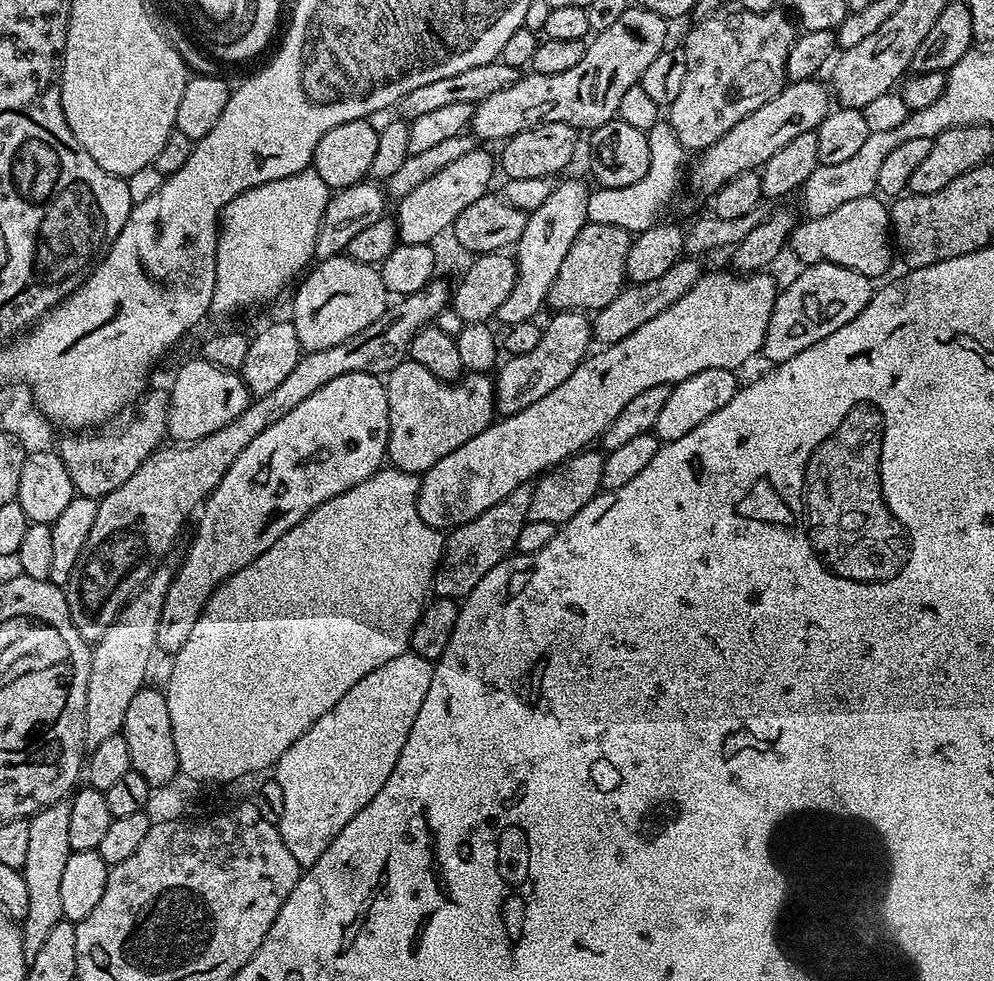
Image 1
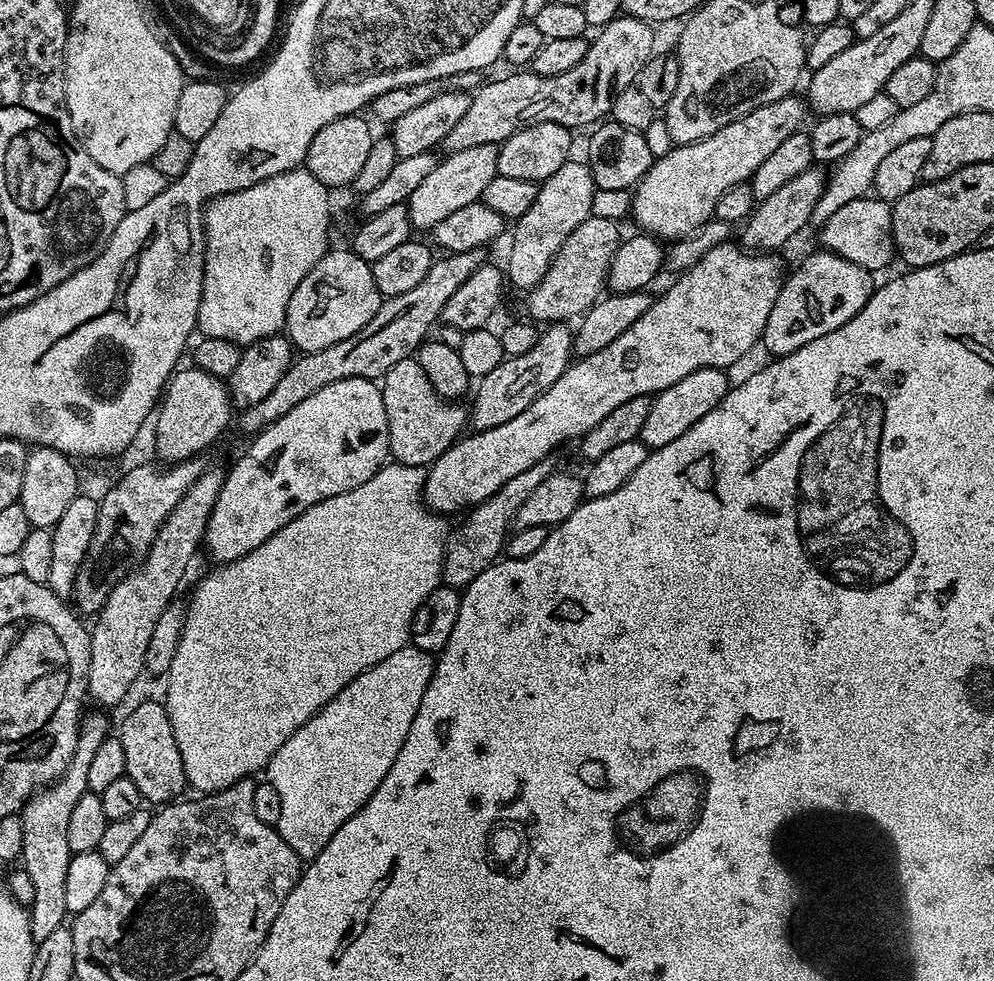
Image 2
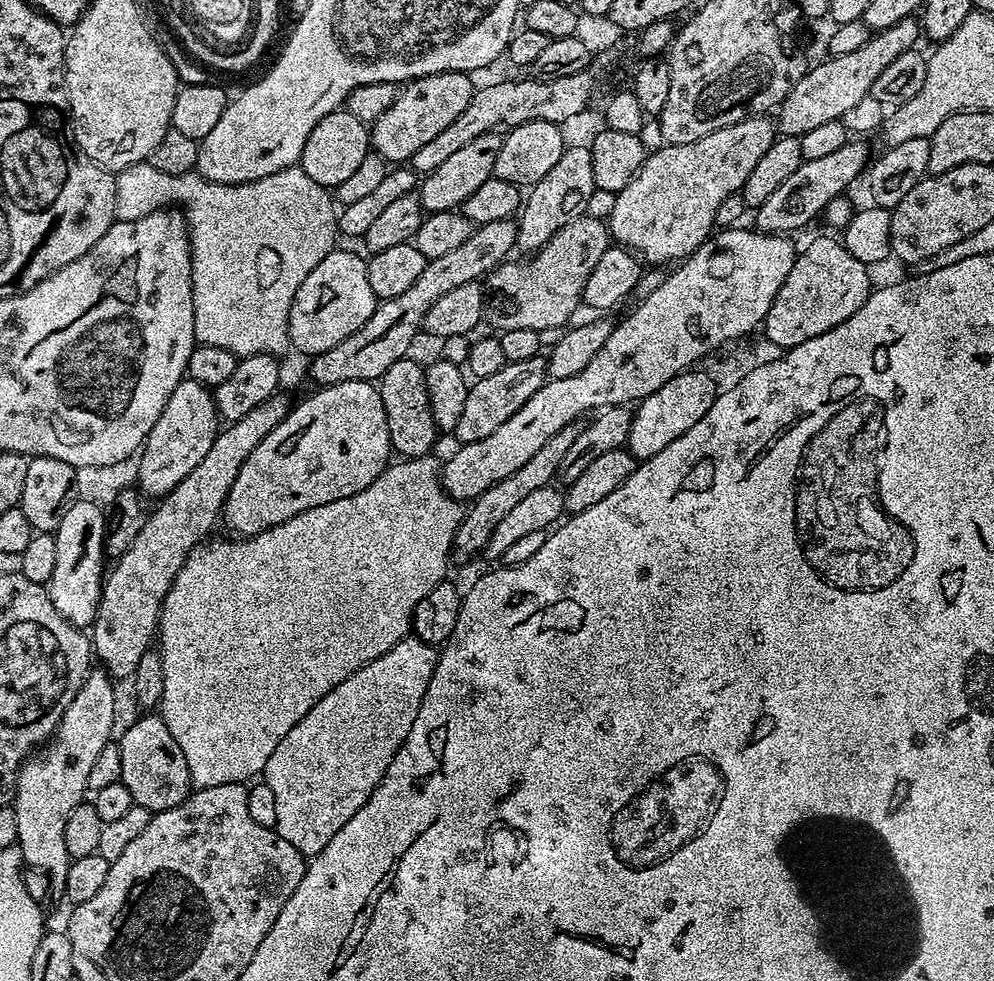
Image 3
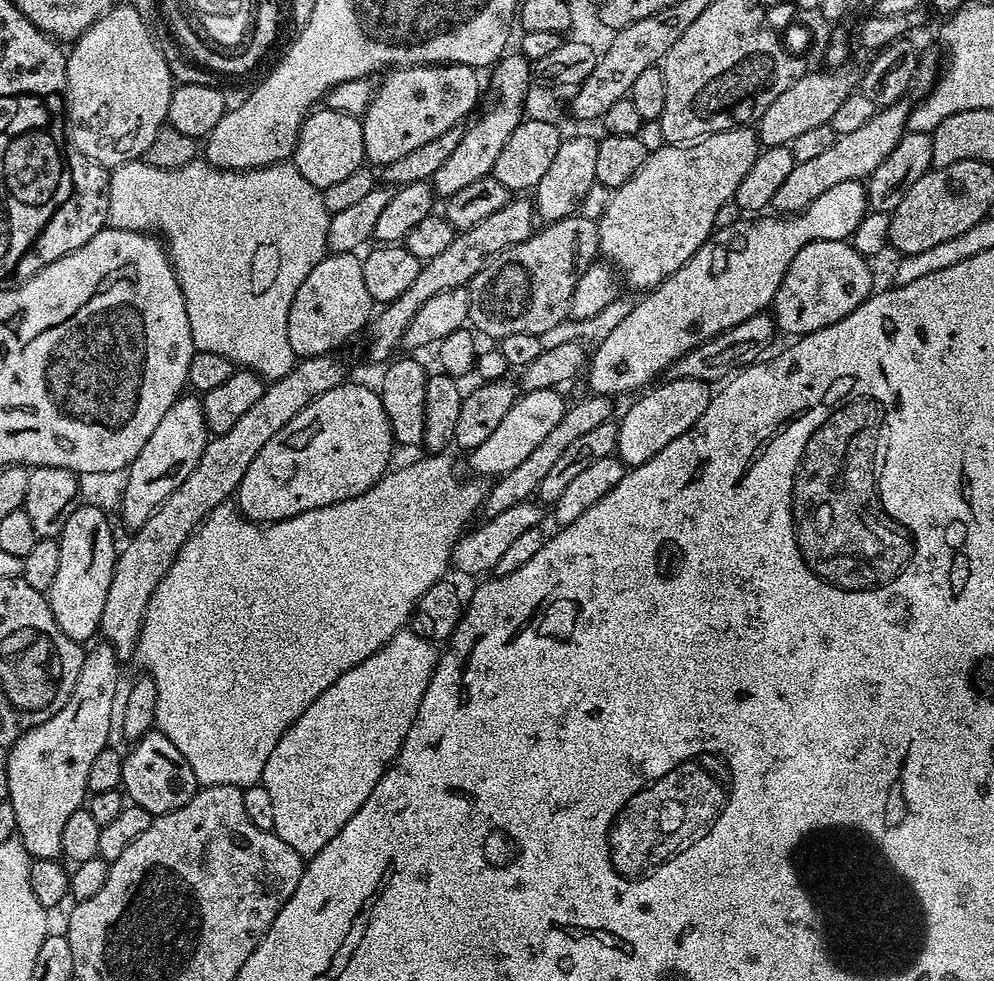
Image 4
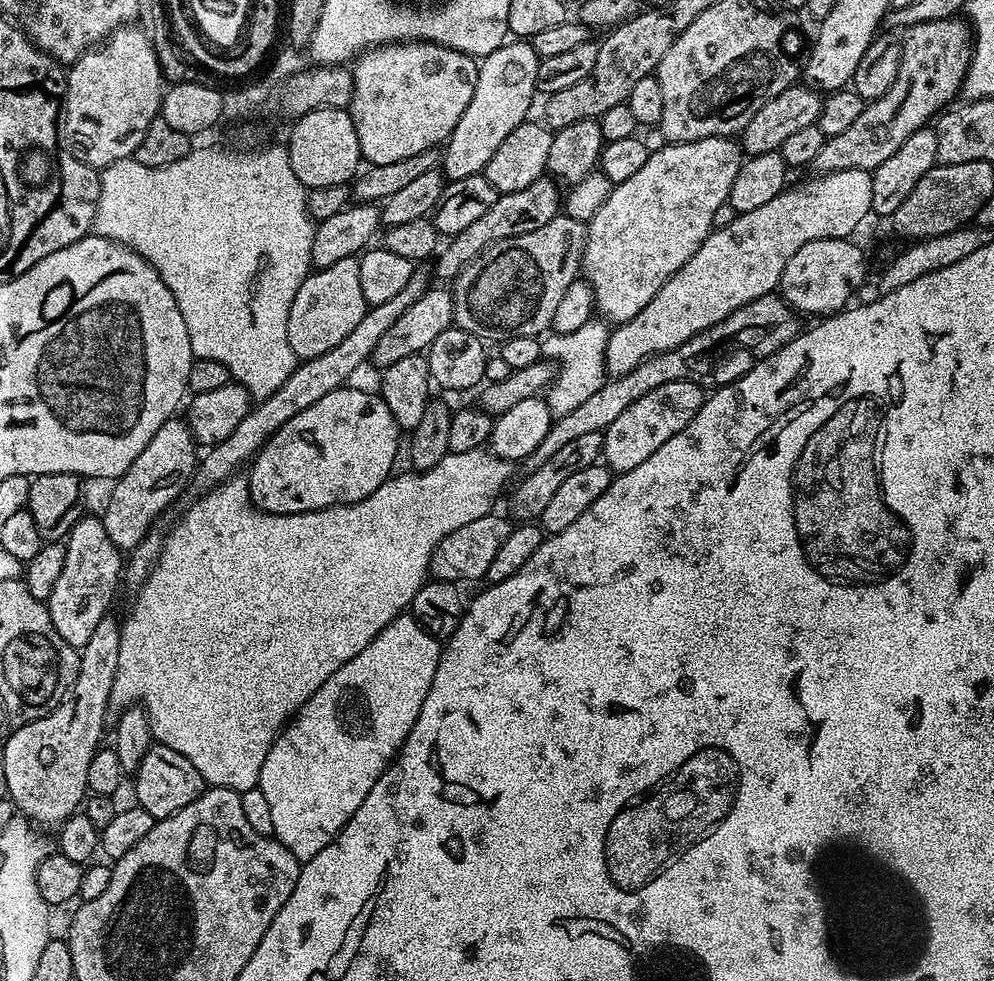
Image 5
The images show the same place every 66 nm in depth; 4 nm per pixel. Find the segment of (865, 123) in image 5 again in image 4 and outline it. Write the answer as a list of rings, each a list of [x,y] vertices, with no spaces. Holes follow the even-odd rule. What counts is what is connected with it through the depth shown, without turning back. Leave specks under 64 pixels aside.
[[[901,102],[877,110],[858,130],[837,135],[834,146],[829,146],[821,155],[810,162],[796,163],[794,170],[790,170],[786,177],[786,182],[782,182],[778,194],[774,194],[771,207],[780,214],[795,214],[810,206],[814,198],[818,198],[818,194],[826,194],[830,186],[838,186],[838,182],[867,181],[868,175],[878,170],[878,165],[886,159],[886,154],[890,154],[890,150],[894,150],[894,146],[898,146],[898,142],[903,138],[910,111],[909,105],[906,105],[907,103]]]

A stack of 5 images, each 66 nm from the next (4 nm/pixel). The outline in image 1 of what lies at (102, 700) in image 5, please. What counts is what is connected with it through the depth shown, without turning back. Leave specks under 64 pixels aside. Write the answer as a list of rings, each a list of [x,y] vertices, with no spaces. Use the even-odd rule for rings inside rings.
[[[61,802],[43,808],[28,820],[30,843],[26,862],[23,866],[26,878],[26,891],[30,906],[22,917],[22,935],[24,937],[24,959],[31,962],[34,954],[42,950],[46,938],[54,926],[64,919],[62,910],[62,874],[66,871],[66,858],[72,852],[70,846],[70,803]]]

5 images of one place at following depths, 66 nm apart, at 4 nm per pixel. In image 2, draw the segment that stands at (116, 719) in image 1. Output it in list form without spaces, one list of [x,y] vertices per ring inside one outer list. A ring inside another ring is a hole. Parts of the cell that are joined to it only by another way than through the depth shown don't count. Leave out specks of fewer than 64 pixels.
[[[209,467],[186,490],[186,494],[170,510],[166,522],[158,530],[150,550],[144,555],[139,565],[132,569],[124,579],[113,584],[106,602],[100,608],[98,615],[95,617],[96,625],[91,625],[90,635],[90,670],[88,671],[88,696],[96,699],[98,703],[105,704],[106,707],[112,708],[115,704],[120,704],[128,696],[128,691],[136,684],[136,679],[142,676],[145,671],[144,662],[149,659],[150,652],[148,647],[152,644],[152,639],[157,639],[158,617],[161,616],[162,610],[166,610],[168,604],[173,603],[177,598],[176,591],[180,588],[180,583],[184,580],[184,575],[188,572],[188,567],[192,564],[192,559],[196,556],[196,551],[202,548],[204,531],[210,522],[210,514],[214,502],[224,485],[225,473],[219,472],[218,469]]]

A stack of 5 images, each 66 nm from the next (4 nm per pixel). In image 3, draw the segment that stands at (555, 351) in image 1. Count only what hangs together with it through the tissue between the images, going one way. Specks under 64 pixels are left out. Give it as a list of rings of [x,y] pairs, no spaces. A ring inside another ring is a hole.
[[[543,355],[530,358],[526,362],[507,362],[494,374],[477,379],[466,394],[466,406],[458,418],[455,439],[458,438],[460,444],[469,444],[494,434],[494,430],[498,430],[498,426],[502,426],[506,418],[518,414],[518,410],[522,410],[522,406],[526,406],[526,402],[530,402],[530,398],[538,394],[547,379],[548,362]]]

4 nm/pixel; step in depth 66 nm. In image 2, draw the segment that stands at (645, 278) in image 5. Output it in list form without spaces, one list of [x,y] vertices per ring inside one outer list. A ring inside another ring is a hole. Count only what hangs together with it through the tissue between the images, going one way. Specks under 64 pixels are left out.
[[[796,94],[783,96],[778,102],[758,106],[754,110],[750,110],[750,114],[730,122],[730,126],[722,126],[722,130],[718,130],[706,138],[695,140],[693,144],[678,144],[669,147],[670,150],[665,156],[657,155],[653,159],[648,173],[641,178],[640,183],[631,193],[630,216],[631,219],[636,219],[636,224],[640,227],[637,229],[641,233],[655,236],[661,242],[675,242],[689,236],[691,232],[696,232],[707,220],[713,219],[716,215],[718,198],[722,198],[722,194],[726,194],[726,190],[730,190],[730,186],[749,183],[754,170],[758,170],[758,166],[762,166],[762,162],[766,162],[766,158],[770,158],[770,153],[781,142],[786,142],[786,138],[790,134],[801,131],[805,127],[806,104],[801,97],[800,100],[798,97],[799,95]]]

